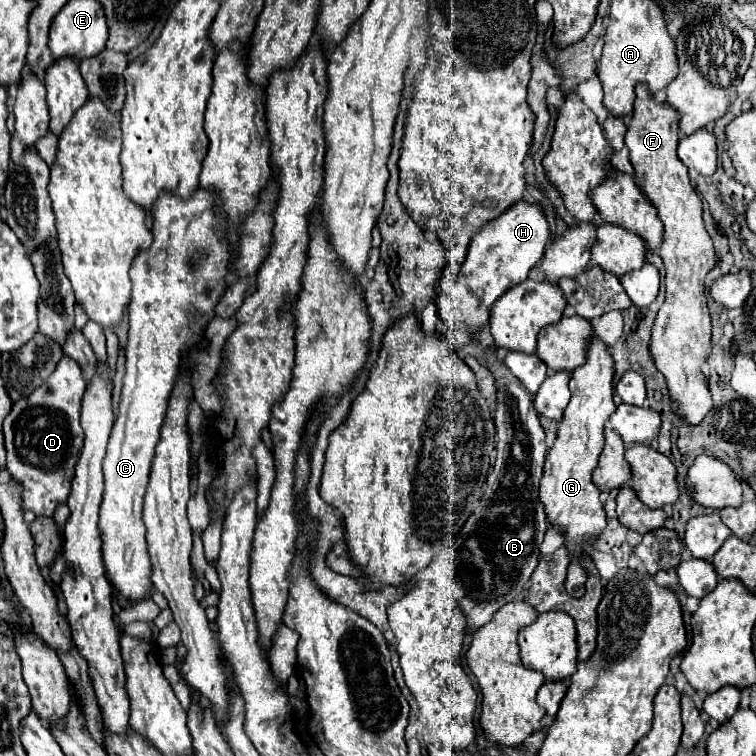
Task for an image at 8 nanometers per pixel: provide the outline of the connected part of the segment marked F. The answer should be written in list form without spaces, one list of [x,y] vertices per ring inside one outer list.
[[[636,85],[634,117],[626,131],[630,161],[636,169],[636,185],[658,209],[664,223],[664,241],[660,257],[666,267],[666,301],[656,315],[652,329],[650,353],[656,367],[664,373],[670,397],[680,403],[678,411],[688,423],[698,425],[712,409],[710,391],[702,373],[702,363],[710,353],[710,313],[706,305],[704,279],[716,265],[716,253],[702,221],[702,199],[690,183],[688,169],[678,161],[676,149],[680,141],[678,111],[668,103],[658,103],[646,85]]]

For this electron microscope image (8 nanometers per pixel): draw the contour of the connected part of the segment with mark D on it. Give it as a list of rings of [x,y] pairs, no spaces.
[[[64,355],[46,385],[16,401],[4,419],[6,467],[14,481],[22,485],[22,511],[32,511],[36,517],[52,517],[56,507],[68,499],[74,465],[84,443],[84,431],[80,427],[84,391],[82,369]]]

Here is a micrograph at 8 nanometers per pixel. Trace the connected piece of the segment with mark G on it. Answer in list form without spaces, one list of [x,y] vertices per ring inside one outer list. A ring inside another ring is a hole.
[[[596,337],[588,347],[586,363],[574,369],[570,377],[572,399],[564,409],[562,421],[558,423],[558,437],[546,455],[544,477],[540,481],[540,501],[544,505],[548,523],[560,529],[564,535],[564,545],[572,555],[572,565],[566,575],[566,591],[570,597],[582,597],[582,593],[586,593],[586,571],[580,569],[582,557],[586,555],[588,545],[594,543],[606,527],[606,511],[600,501],[600,489],[592,481],[592,471],[604,447],[604,423],[616,409],[612,401],[612,377],[614,361],[608,347],[602,343],[602,339]]]

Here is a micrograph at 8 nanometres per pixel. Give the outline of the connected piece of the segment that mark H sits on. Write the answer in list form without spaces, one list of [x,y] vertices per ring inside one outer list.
[[[518,201],[512,209],[506,209],[500,217],[486,223],[470,241],[466,261],[460,267],[456,283],[450,287],[450,293],[442,291],[438,295],[438,313],[444,323],[452,321],[452,311],[458,309],[460,319],[468,325],[468,331],[482,329],[488,323],[492,305],[516,283],[526,281],[528,271],[544,257],[546,245],[550,241],[550,225],[546,211],[538,203]]]

